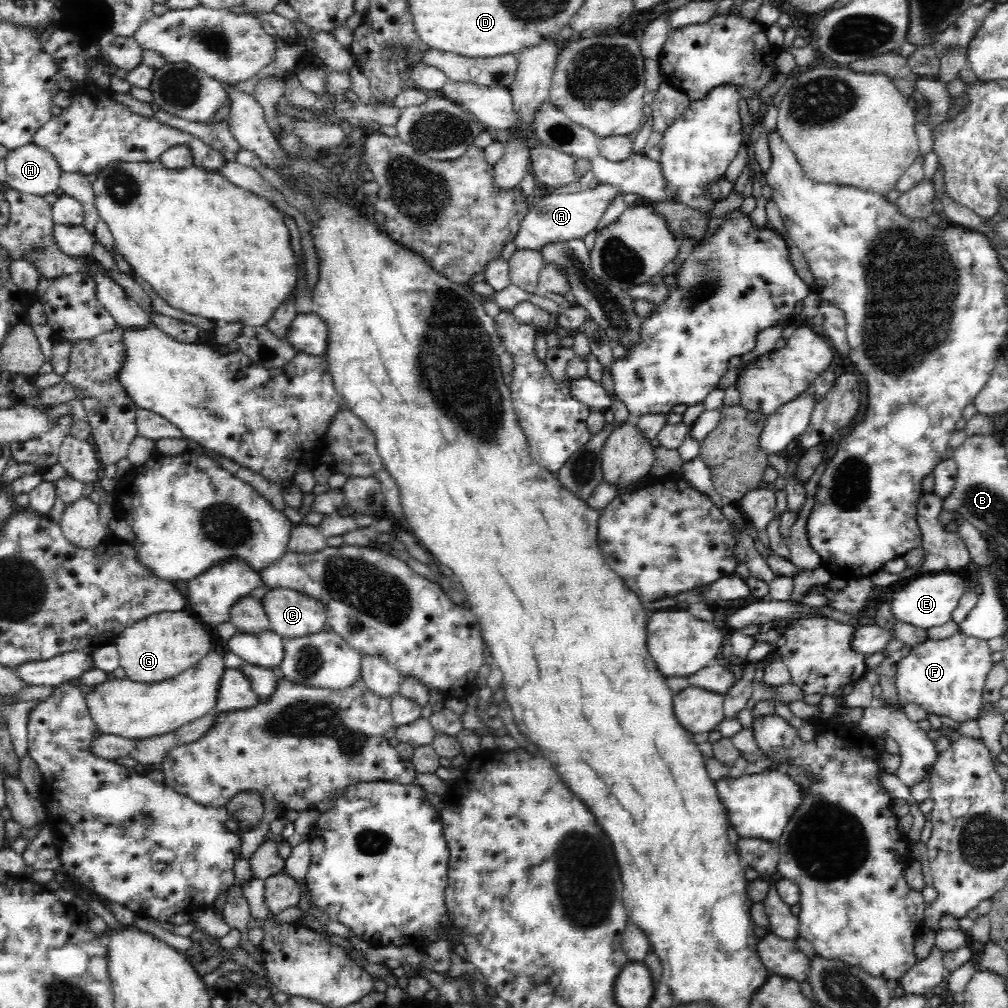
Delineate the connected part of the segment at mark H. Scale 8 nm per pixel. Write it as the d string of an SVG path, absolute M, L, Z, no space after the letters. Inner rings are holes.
M27 143L7 154L6 173L8 188L44 197L59 188L62 170L50 152Z

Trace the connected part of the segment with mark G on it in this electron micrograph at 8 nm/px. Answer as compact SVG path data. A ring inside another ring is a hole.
M162 612L151 614L136 622L113 641L120 656L120 667L134 682L160 682L176 677L193 668L212 648L212 638L194 614L188 612Z

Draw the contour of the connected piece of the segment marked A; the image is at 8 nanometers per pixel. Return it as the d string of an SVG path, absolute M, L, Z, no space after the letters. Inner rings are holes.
M599 184L596 188L576 193L553 193L534 199L530 205L526 217L521 221L516 236L512 238L516 251L539 251L547 244L564 242L570 239L584 238L588 232L592 232L600 223L610 200L621 194L614 186Z

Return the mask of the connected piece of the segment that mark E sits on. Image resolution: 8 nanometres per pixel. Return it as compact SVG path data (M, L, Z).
M921 574L916 576L916 580L912 579L906 588L901 588L892 595L892 600L889 602L890 610L896 621L928 631L936 626L946 625L950 621L952 610L956 608L967 587L967 578L964 575Z

